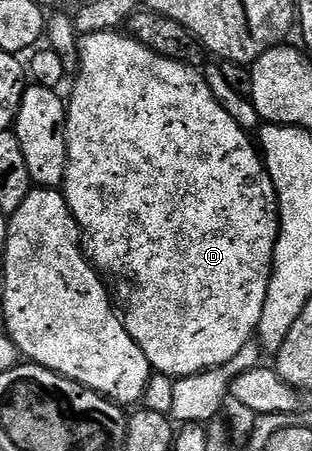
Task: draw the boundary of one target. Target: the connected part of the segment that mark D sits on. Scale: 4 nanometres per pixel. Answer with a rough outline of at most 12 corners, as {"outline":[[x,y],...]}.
{"outline":[[80,38],[63,192],[169,379],[254,340],[277,192],[204,72]]}

